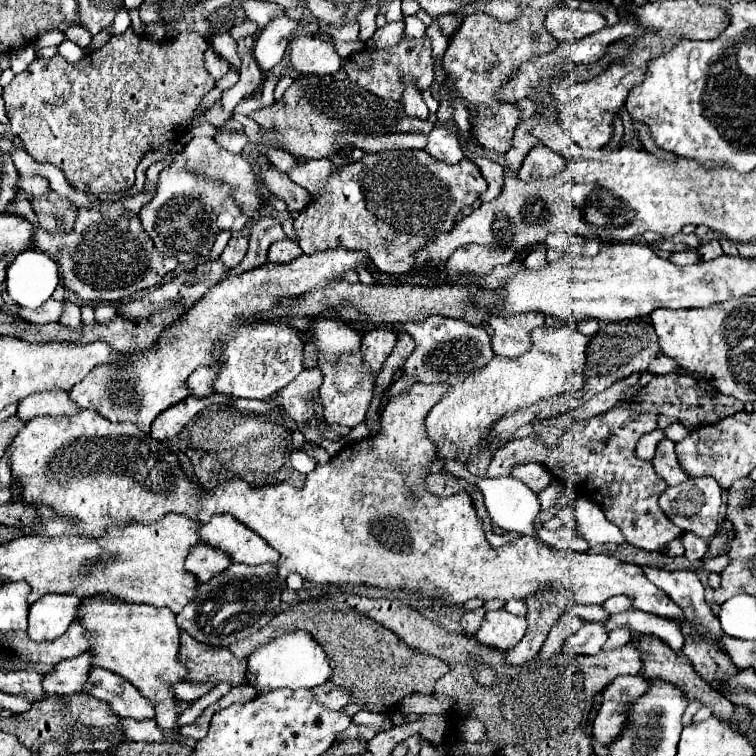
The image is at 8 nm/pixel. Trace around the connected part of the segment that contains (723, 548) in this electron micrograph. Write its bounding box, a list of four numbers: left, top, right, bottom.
[704,519,734,559]

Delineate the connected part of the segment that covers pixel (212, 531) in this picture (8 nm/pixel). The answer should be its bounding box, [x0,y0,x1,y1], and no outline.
[198,513,278,565]

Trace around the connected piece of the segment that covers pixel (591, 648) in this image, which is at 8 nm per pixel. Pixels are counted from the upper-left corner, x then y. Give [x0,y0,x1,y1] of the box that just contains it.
[564,623,608,655]

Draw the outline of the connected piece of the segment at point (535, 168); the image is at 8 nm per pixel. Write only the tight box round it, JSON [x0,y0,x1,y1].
[518,145,566,181]

